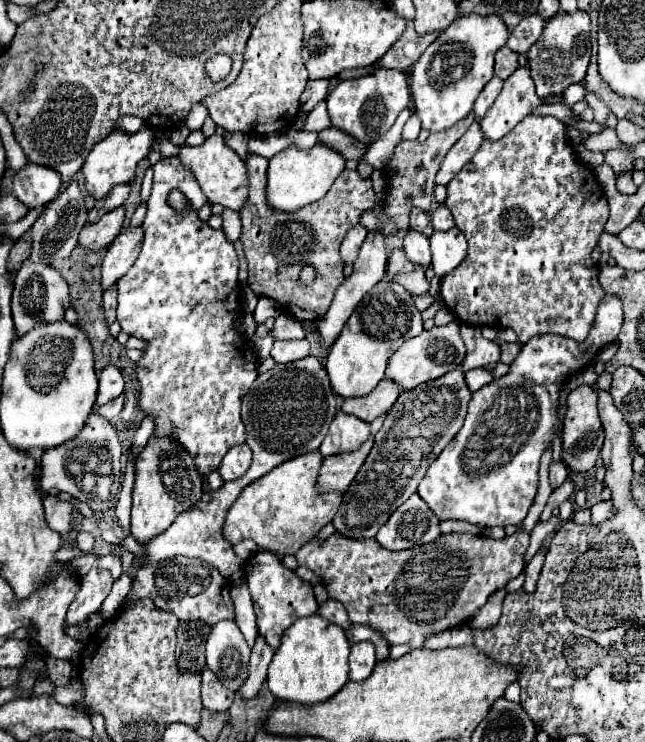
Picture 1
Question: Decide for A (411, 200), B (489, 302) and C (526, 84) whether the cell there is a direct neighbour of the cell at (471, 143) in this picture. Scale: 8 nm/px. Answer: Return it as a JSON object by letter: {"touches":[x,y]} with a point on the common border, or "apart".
{"A":{"touches":[449,150]},"B":{"touches":[466,162]},"C":{"touches":[481,129]}}

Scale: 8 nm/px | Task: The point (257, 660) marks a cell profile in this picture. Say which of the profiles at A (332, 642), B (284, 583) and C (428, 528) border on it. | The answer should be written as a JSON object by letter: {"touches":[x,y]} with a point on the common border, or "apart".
{"A":{"touches":[268,666]},"B":{"touches":[266,642]},"C":"apart"}

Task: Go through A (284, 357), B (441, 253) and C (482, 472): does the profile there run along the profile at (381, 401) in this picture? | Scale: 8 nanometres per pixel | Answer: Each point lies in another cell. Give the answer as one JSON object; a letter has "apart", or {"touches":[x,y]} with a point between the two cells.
{"A":"apart","B":"apart","C":"apart"}

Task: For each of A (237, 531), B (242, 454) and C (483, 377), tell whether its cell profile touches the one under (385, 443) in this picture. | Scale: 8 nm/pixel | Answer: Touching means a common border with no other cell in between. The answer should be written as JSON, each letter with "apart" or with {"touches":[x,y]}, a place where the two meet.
{"A":{"touches":[338,506]},"B":"apart","C":{"touches":[467,383]}}

